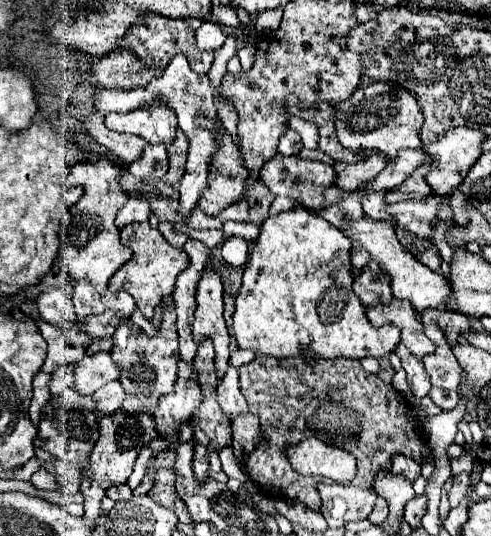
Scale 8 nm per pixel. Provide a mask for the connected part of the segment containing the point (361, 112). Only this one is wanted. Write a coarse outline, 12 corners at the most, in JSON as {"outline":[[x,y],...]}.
{"outline":[[372,80],[338,104],[338,140],[394,158],[420,146],[418,98]]}

